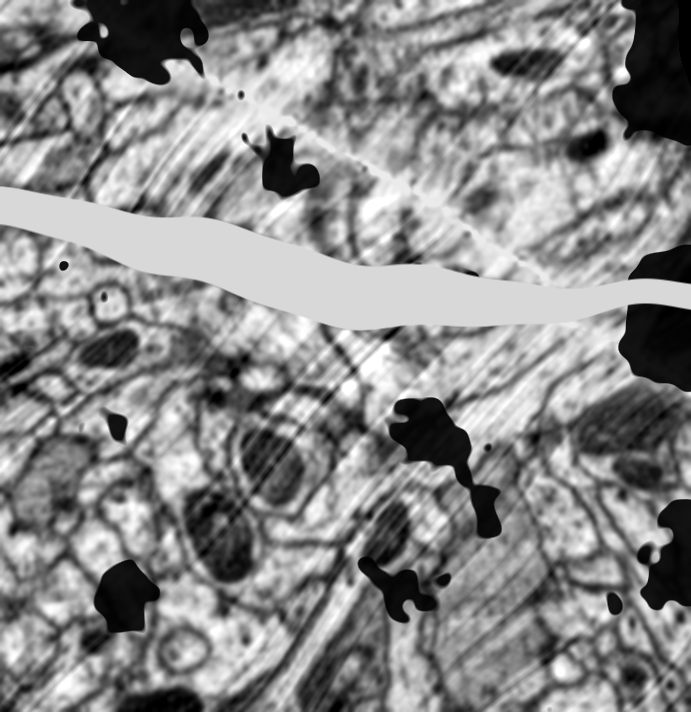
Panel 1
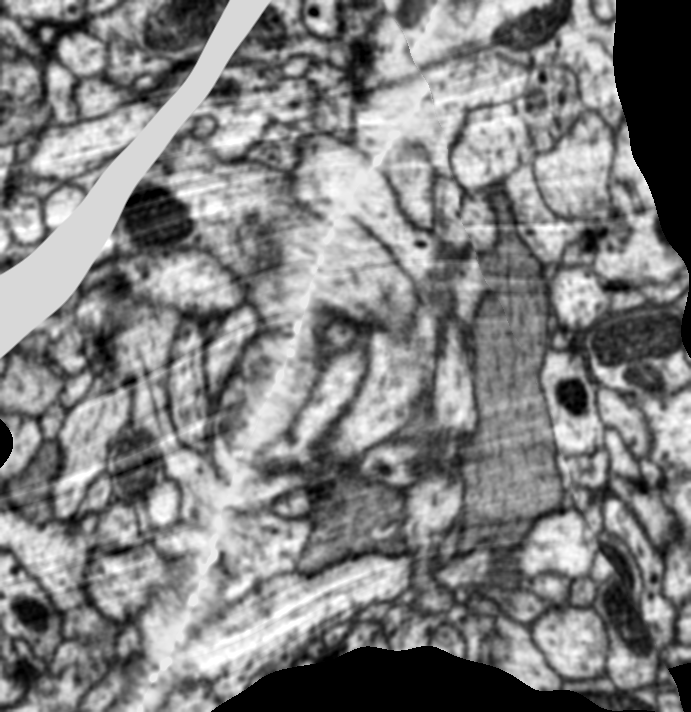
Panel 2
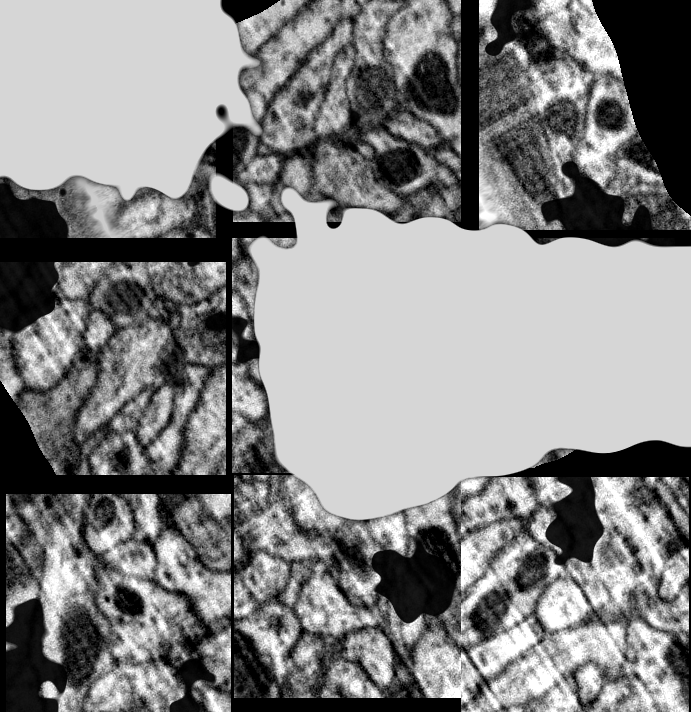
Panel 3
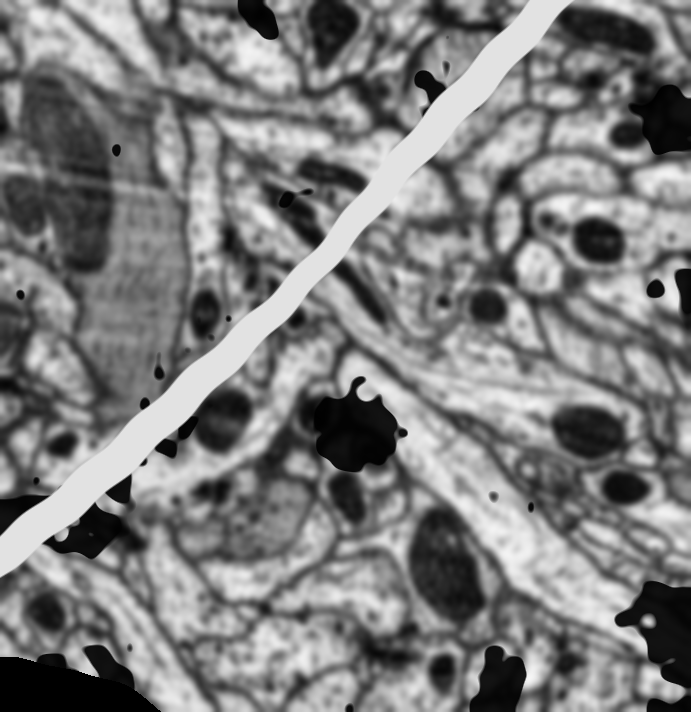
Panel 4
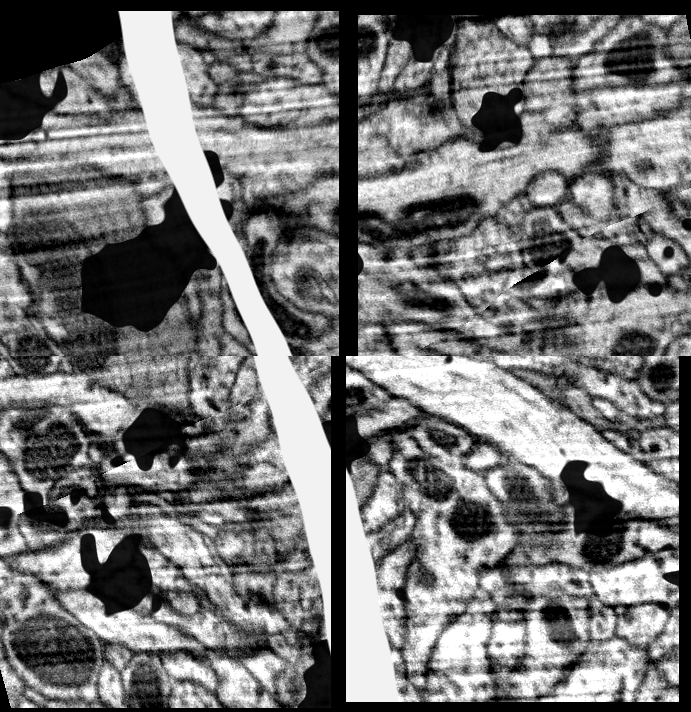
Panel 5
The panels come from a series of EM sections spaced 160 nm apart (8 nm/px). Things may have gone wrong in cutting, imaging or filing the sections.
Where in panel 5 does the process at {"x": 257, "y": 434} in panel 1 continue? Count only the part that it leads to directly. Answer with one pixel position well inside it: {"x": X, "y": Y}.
{"x": 445, "y": 443}

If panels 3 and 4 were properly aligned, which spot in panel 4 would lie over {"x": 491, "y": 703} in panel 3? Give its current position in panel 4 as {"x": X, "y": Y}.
{"x": 650, "y": 345}

